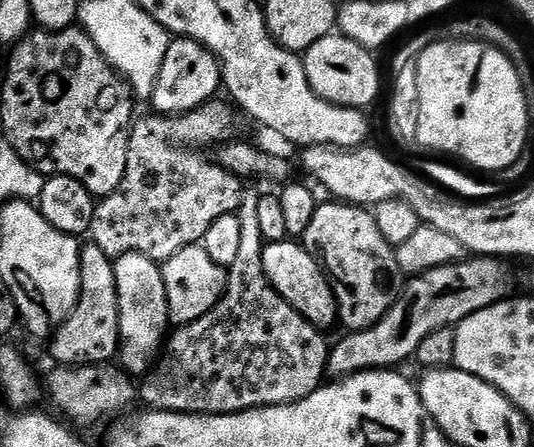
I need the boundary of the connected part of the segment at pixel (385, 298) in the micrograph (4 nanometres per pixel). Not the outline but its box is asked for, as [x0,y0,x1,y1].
[304,202,404,332]

